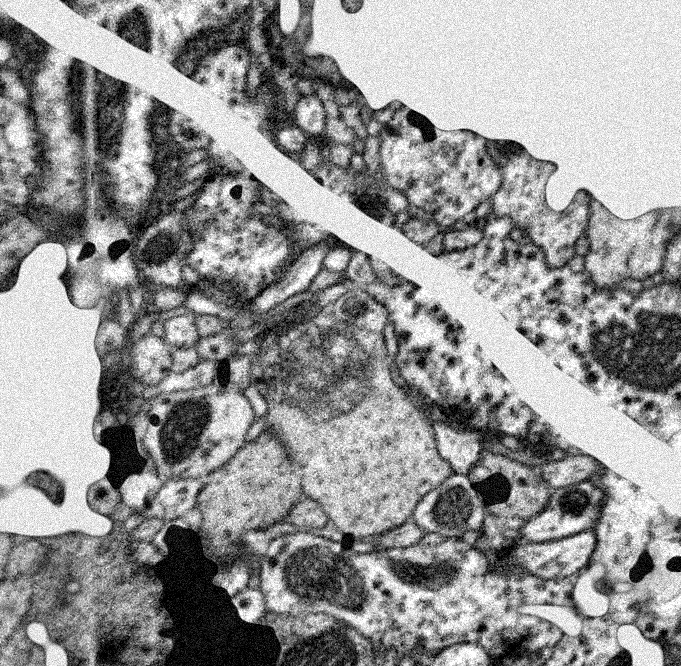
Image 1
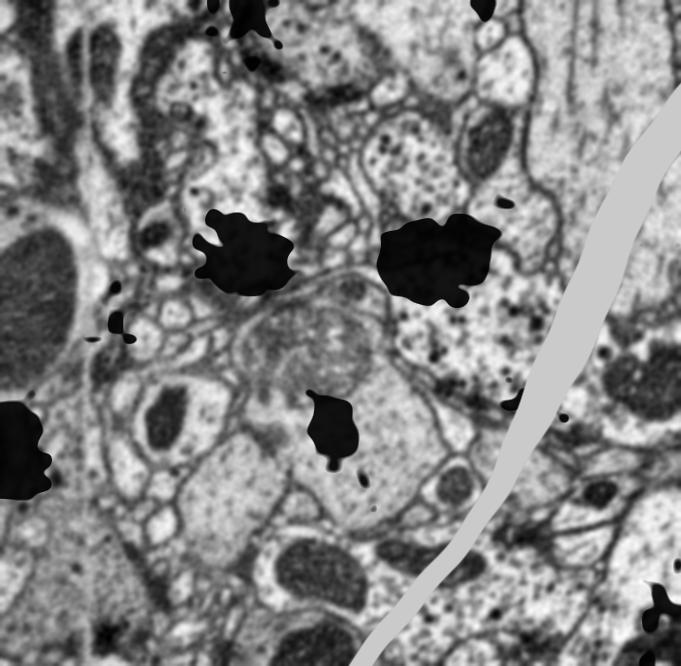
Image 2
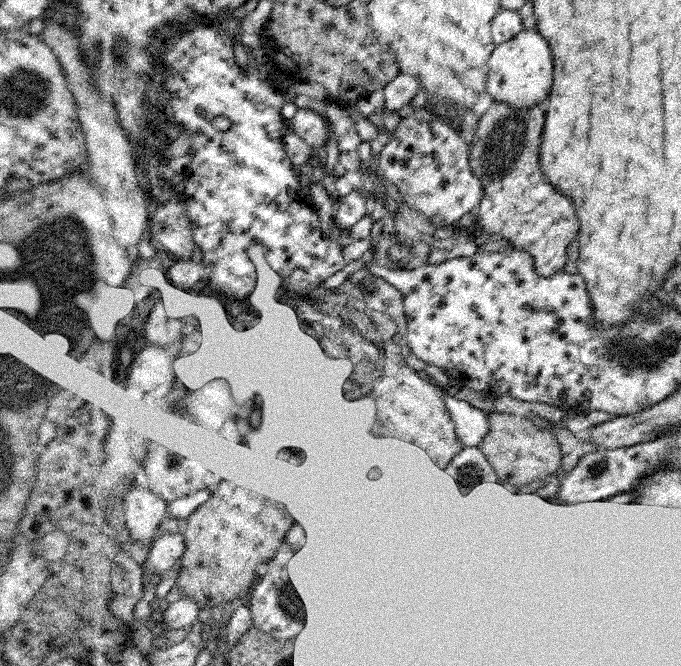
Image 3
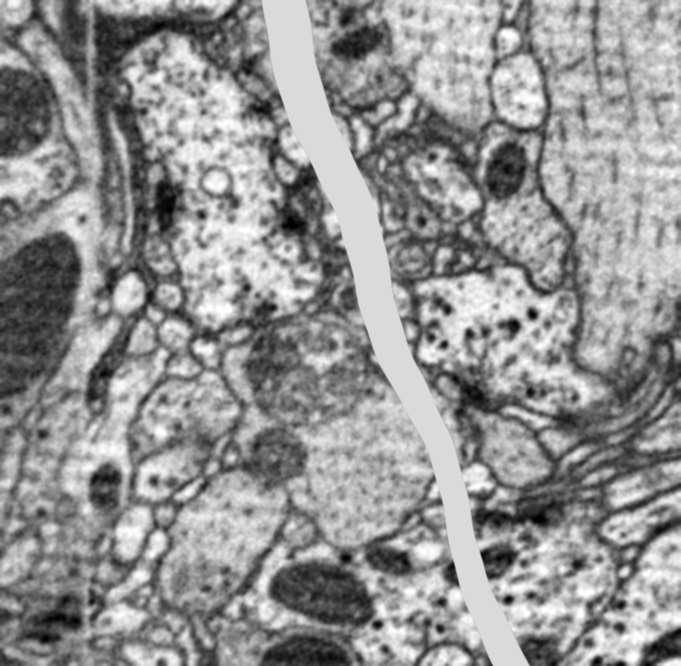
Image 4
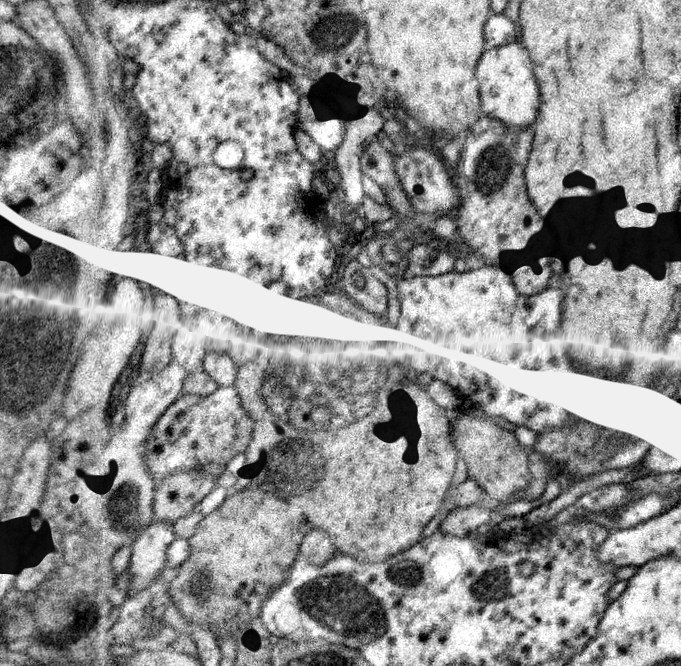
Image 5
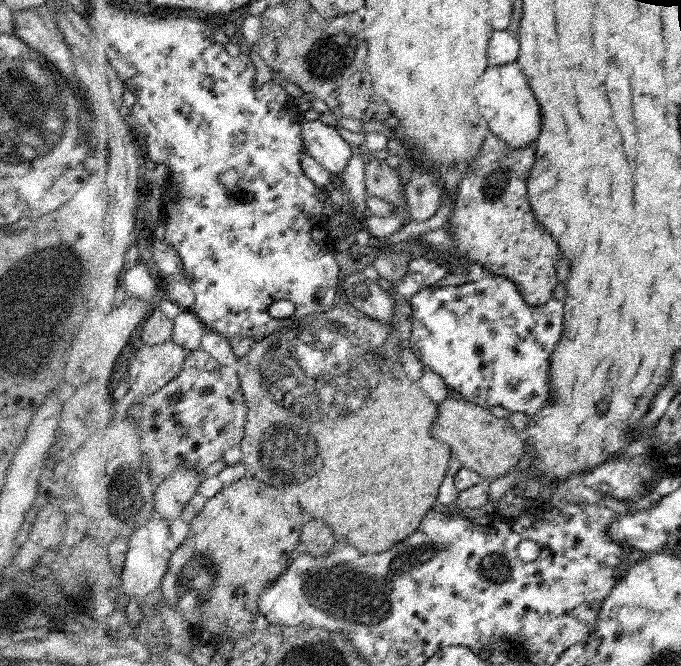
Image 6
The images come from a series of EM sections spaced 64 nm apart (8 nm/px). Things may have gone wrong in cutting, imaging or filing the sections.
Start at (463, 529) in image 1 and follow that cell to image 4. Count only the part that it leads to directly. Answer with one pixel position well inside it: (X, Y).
(477, 479)

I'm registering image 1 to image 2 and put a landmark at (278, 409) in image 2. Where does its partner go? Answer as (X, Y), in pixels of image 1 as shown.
(291, 429)

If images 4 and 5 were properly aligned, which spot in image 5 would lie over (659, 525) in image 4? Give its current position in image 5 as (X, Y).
(645, 549)

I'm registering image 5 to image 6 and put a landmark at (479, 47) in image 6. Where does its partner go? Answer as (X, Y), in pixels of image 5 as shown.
(476, 34)

